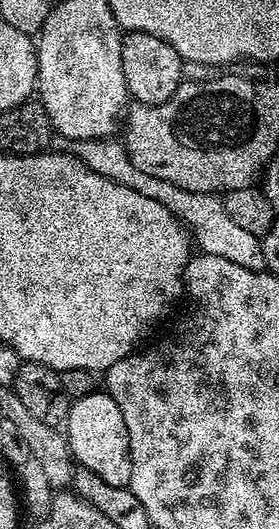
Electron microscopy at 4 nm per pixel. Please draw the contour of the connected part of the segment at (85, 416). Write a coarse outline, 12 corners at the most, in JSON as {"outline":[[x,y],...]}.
{"outline":[[110,393],[74,398],[65,436],[78,464],[130,486],[125,415]]}

